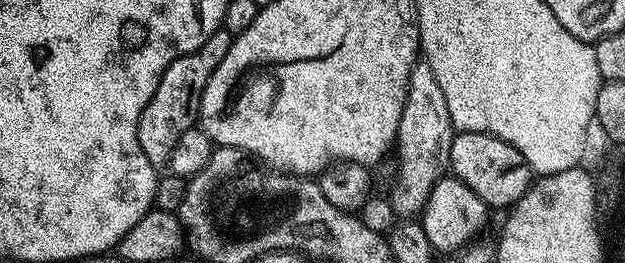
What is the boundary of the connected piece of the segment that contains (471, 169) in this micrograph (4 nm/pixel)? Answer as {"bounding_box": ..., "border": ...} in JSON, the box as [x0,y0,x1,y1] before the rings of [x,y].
{"bounding_box":[449,132,532,210],"border":[[[455,132],[449,172],[476,191],[478,198],[491,210],[513,207],[532,184],[532,170],[524,155],[520,155],[516,147],[504,143],[504,139],[487,133]]]}

